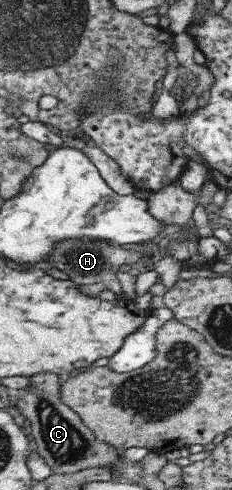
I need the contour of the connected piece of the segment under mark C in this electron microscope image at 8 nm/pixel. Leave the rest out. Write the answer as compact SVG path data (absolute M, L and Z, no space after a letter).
M46 371L29 376L32 383L18 394L16 407L32 427L31 435L36 443L38 454L52 469L54 474L76 473L82 470L108 467L115 464L121 450L101 442L94 432L84 425L80 416L72 411L63 401L60 394L62 376Z

